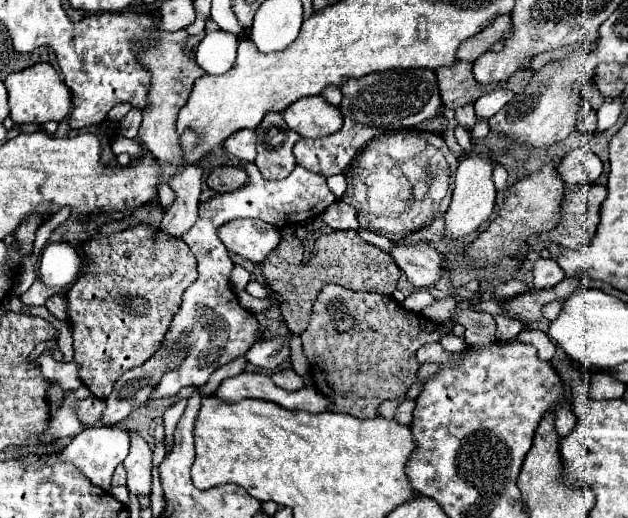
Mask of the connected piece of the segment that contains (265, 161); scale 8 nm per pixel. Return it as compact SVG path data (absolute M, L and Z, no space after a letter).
M268 112L258 128L254 128L254 132L258 134L256 164L262 176L266 176L268 180L286 178L296 166L292 146L300 136L286 126L282 114L278 112Z

